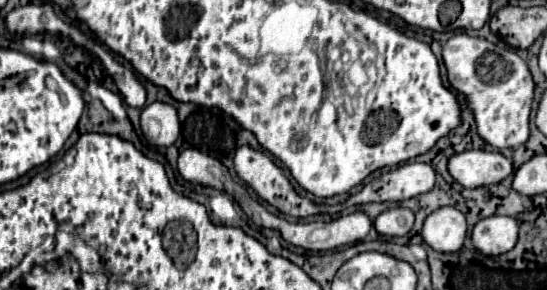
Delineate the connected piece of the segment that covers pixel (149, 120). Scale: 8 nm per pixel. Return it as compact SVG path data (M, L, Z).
M154 101L152 105L144 107L140 115L140 125L146 139L158 147L172 145L180 135L178 113L170 103Z

